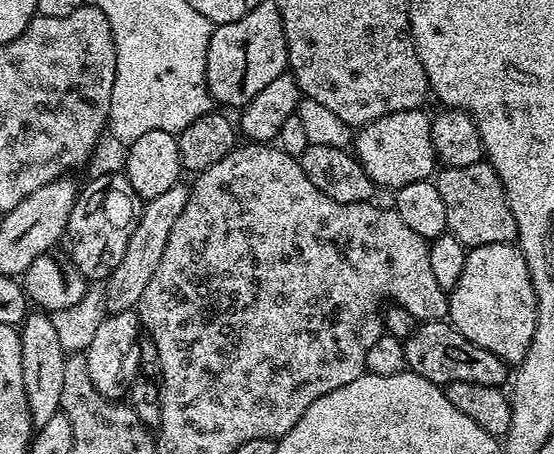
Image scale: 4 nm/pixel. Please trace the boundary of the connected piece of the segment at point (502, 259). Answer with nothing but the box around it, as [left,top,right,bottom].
[448,243,537,365]

